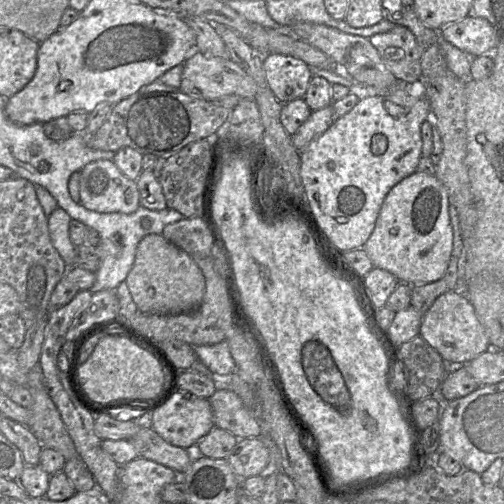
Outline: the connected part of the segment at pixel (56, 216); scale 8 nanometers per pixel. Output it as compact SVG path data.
M57 207L48 217L51 242L69 268L74 267L74 259L78 255L69 236L70 221L69 214L60 207Z

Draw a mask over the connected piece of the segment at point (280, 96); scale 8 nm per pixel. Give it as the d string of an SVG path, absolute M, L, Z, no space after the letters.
M282 54L263 56L263 67L269 87L279 102L303 98L313 70L304 61Z

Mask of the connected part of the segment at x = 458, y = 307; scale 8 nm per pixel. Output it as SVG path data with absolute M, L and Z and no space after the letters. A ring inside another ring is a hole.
M451 290L436 298L423 315L419 335L435 348L450 366L463 366L491 348L489 337L474 306L460 290Z

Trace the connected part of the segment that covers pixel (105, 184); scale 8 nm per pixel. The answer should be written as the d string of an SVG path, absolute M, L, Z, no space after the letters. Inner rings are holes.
M113 160L88 163L80 171L80 202L99 213L134 213L140 207L136 181L127 178Z

